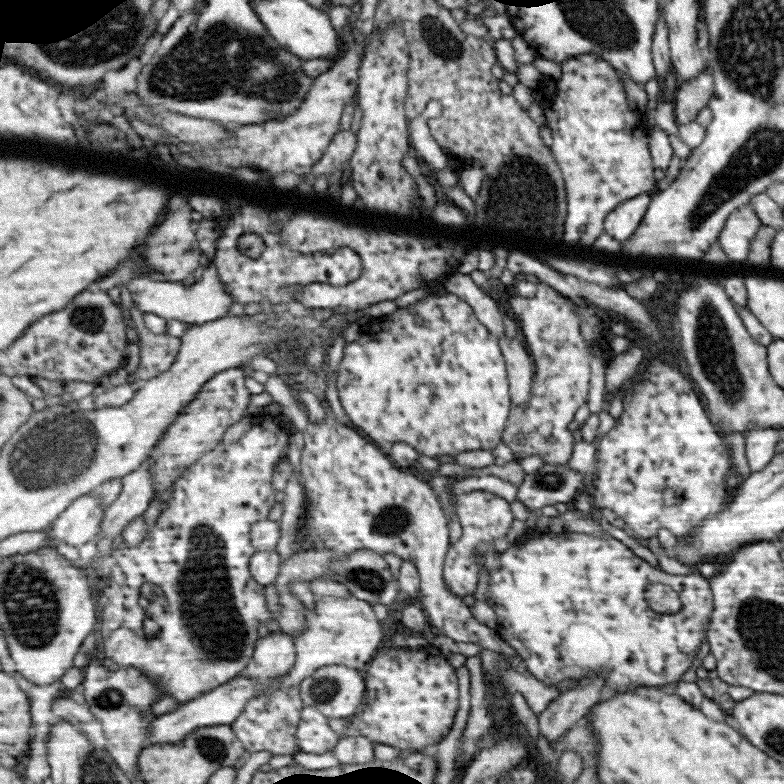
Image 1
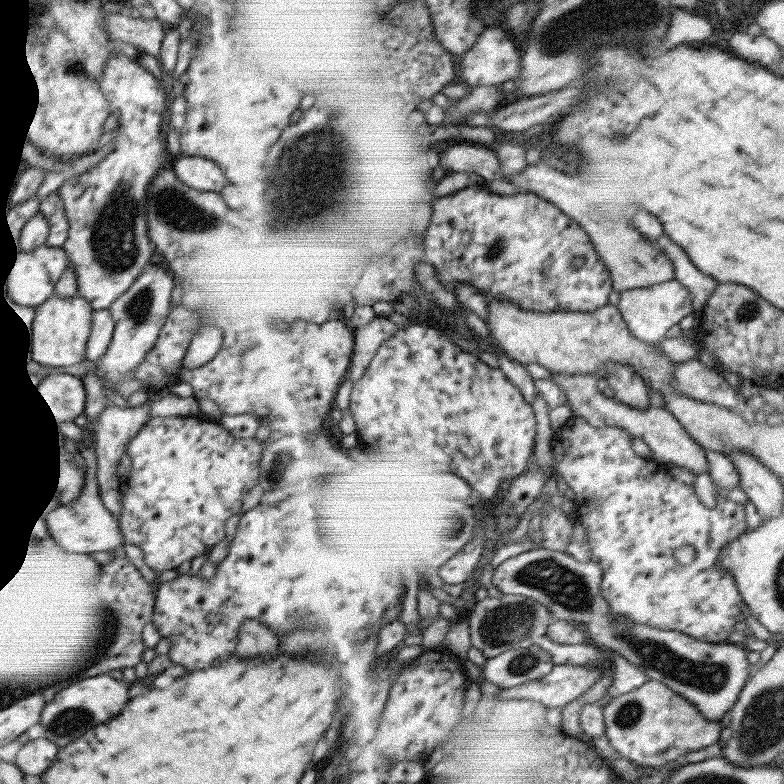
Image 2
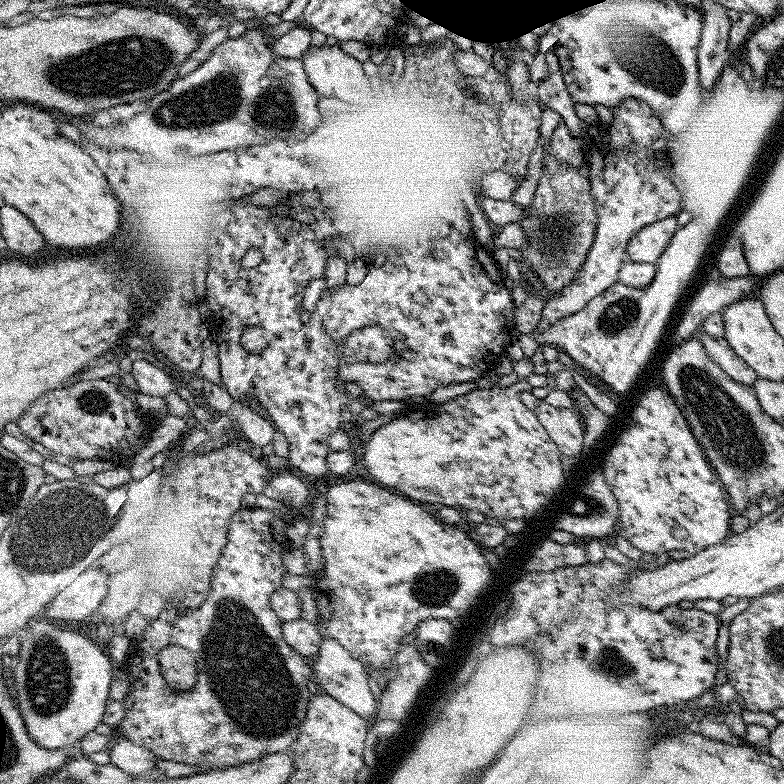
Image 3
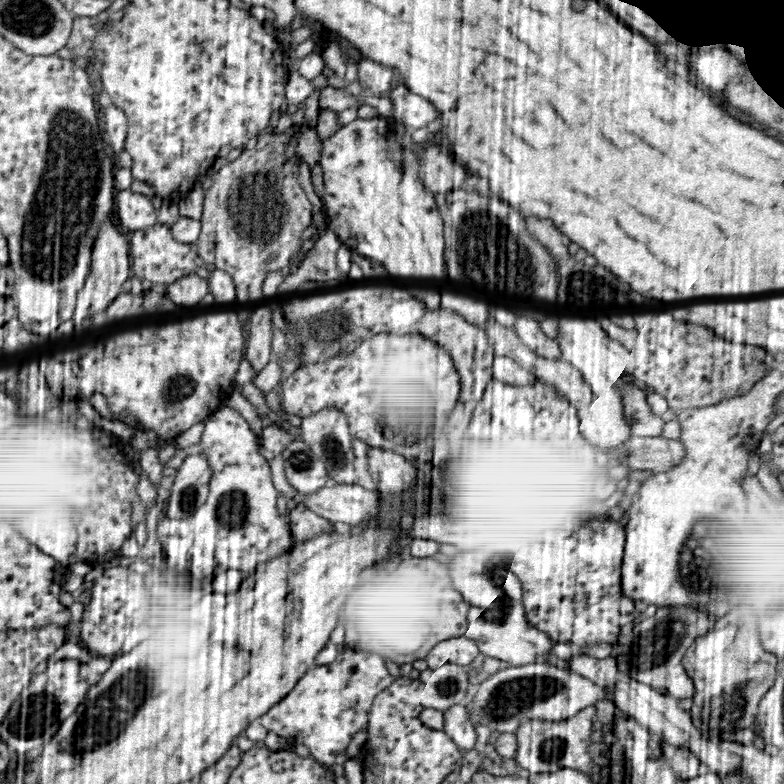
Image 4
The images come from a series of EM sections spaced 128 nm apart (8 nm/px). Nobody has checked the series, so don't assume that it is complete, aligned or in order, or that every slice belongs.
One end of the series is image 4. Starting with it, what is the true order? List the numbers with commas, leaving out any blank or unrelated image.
4, 2, 1, 3

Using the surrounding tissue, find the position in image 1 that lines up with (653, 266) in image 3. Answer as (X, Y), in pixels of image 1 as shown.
(624, 245)

